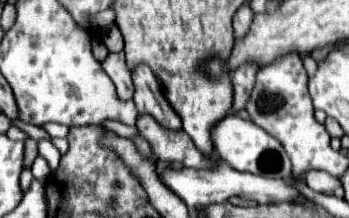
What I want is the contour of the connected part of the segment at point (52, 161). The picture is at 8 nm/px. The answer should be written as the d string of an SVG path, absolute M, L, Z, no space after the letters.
M40 141L40 143L38 143L38 151L40 151L40 155L48 161L50 169L56 171L56 169L58 169L58 163L60 163L60 153L58 153L58 149L56 149L50 141Z

